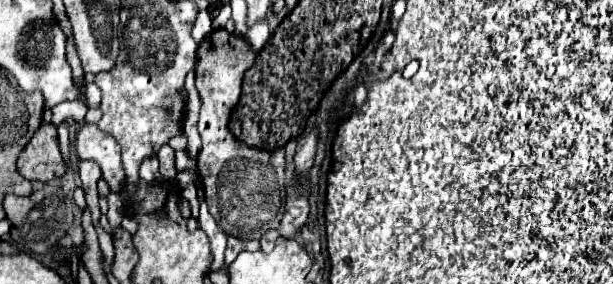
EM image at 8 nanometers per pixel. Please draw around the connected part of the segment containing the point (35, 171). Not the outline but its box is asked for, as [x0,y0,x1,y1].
[18,123,66,181]

